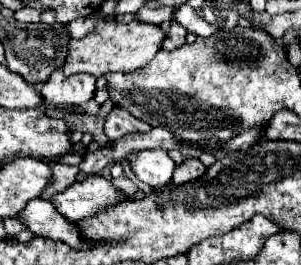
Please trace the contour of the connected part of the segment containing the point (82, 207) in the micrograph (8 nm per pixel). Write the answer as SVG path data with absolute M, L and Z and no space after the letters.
M95 174L73 182L69 188L65 188L65 192L59 192L53 198L53 204L61 214L65 214L65 218L79 222L93 218L99 210L125 200L129 200L129 196L117 190L111 180Z

